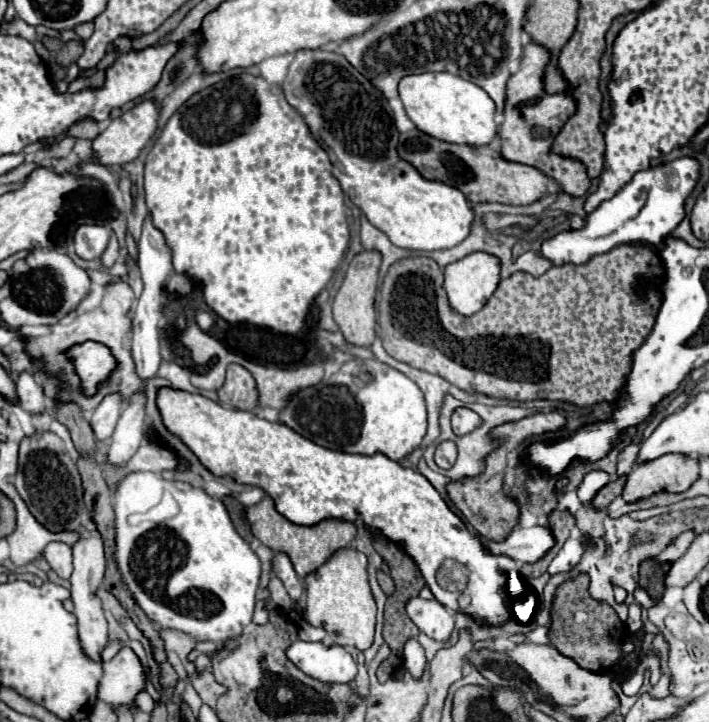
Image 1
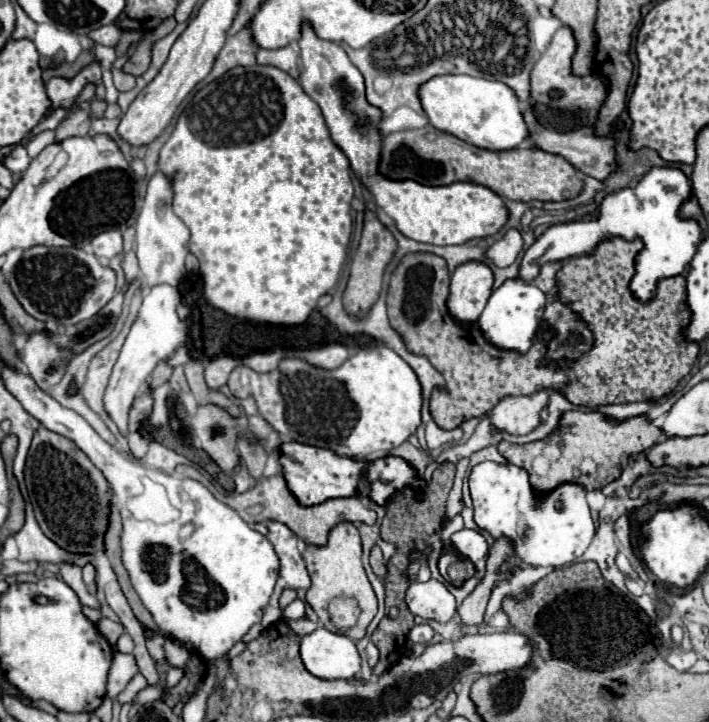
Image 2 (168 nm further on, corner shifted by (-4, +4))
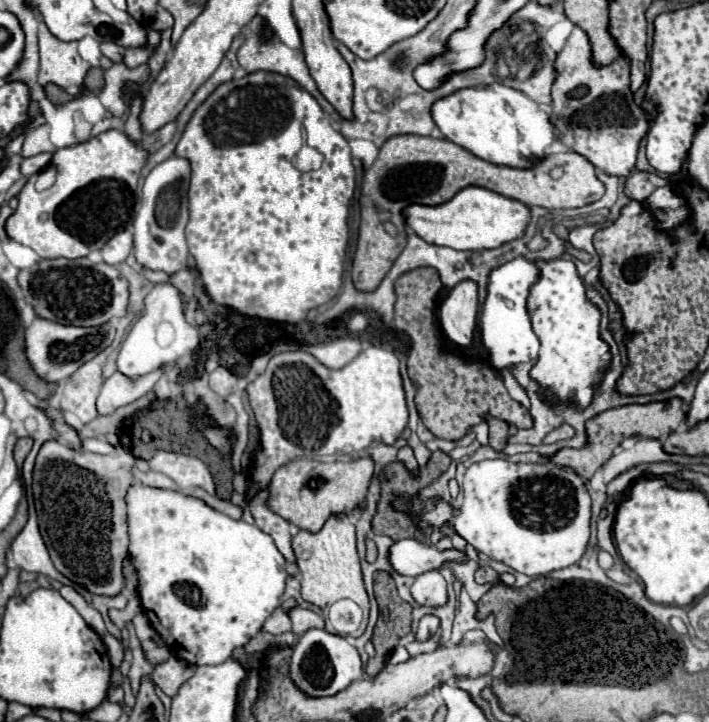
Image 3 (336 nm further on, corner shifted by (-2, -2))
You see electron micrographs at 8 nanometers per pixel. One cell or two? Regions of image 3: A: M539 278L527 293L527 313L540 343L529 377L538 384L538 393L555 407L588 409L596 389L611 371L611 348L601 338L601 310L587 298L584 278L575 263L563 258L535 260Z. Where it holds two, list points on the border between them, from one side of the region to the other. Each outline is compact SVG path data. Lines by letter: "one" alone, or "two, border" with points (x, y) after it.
A: one

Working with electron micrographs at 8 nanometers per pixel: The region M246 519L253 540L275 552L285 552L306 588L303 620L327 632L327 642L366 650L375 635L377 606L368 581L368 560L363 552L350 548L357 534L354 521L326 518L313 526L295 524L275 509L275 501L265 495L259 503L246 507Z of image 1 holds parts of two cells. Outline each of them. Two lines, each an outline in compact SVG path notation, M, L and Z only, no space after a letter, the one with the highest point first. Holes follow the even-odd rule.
M265 495L259 503L246 507L246 519L250 525L253 540L268 546L274 553L287 553L295 572L302 578L317 570L339 548L350 547L350 542L357 534L354 521L326 518L313 526L290 522L275 509L275 501L268 495Z
M350 547L339 548L317 570L303 578L306 588L303 620L327 632L327 642L366 650L375 635L377 606L367 572L368 560L363 552Z

